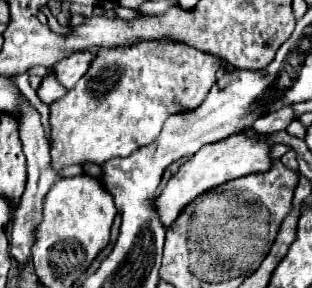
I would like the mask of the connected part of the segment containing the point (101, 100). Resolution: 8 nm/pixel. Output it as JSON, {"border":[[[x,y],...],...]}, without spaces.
{"border":[[[150,41],[132,45],[128,49],[100,49],[96,61],[92,61],[88,73],[74,85],[74,89],[50,105],[50,153],[56,171],[66,165],[82,165],[86,161],[102,165],[112,157],[128,157],[142,145],[152,143],[152,139],[160,133],[164,121],[170,115],[176,115],[176,109],[196,109],[196,105],[204,101],[204,97],[216,83],[218,69],[220,63],[216,57],[200,53],[198,49],[188,49],[188,45],[180,43]]]}

